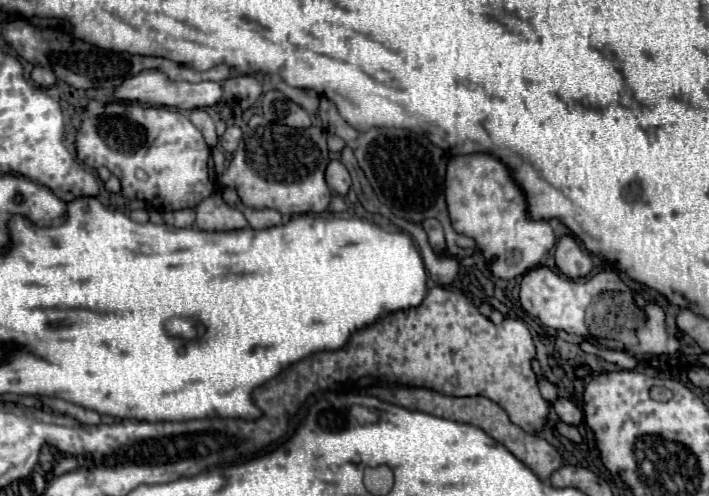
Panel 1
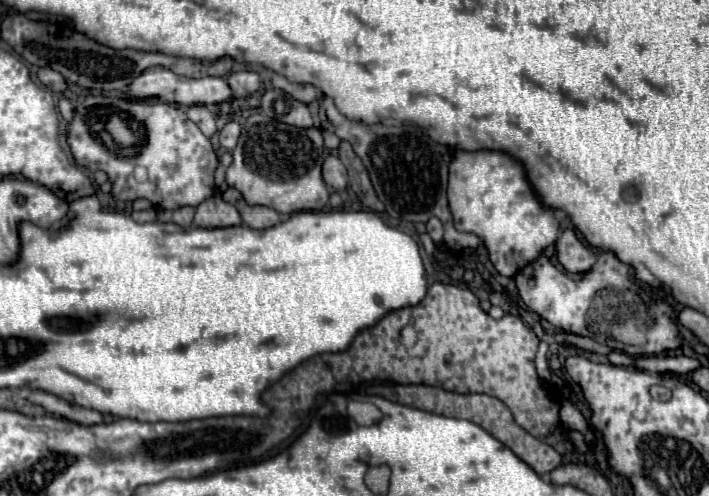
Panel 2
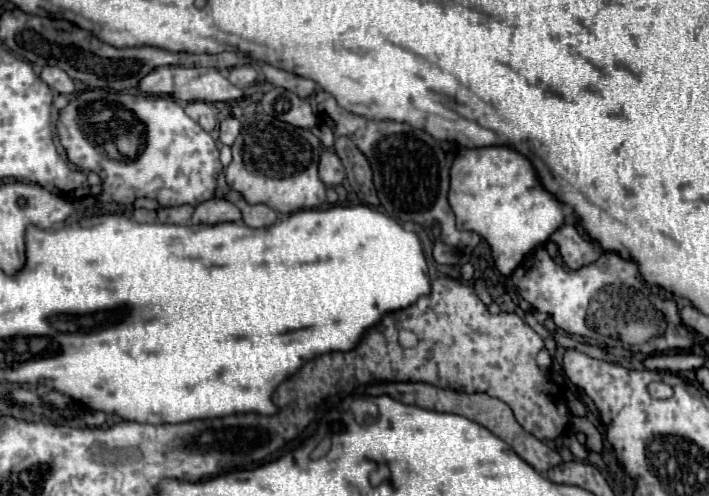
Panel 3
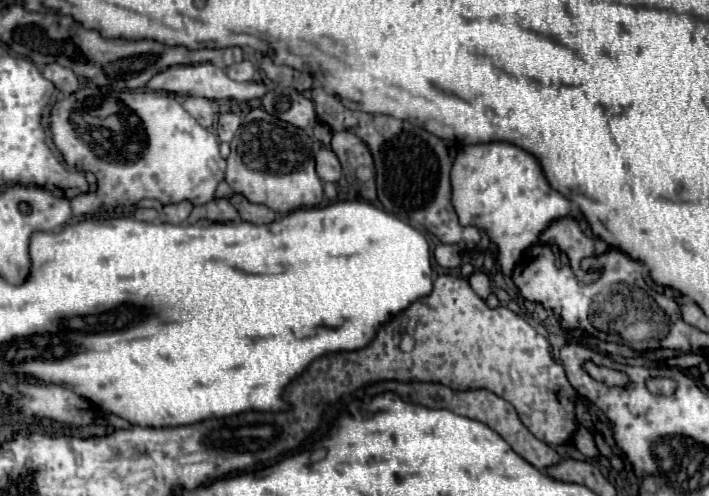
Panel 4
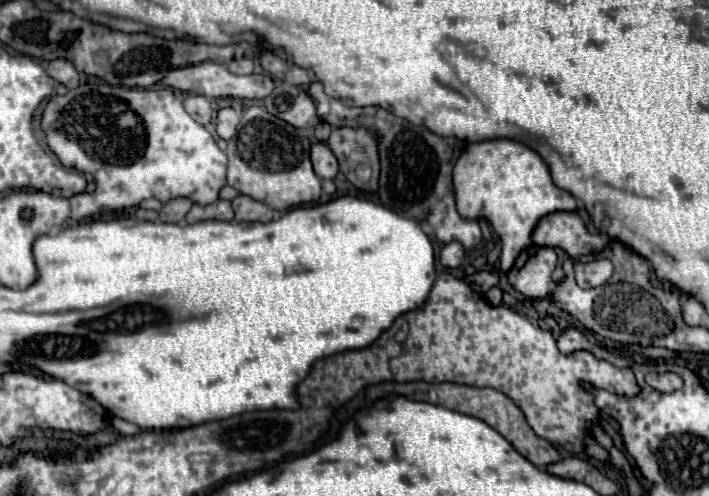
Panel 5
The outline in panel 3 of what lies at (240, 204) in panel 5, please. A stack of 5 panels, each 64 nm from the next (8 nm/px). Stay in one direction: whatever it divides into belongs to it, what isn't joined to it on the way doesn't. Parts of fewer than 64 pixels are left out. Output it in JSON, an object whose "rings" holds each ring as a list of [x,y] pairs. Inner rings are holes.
{"rings":[[[230,190],[224,198],[240,208],[242,220],[244,220],[244,224],[250,226],[250,228],[272,226],[272,224],[278,220],[278,214],[276,214],[272,208],[268,208],[268,206],[264,206],[264,204],[252,206],[252,204],[248,204],[248,202],[240,196],[240,192],[236,192],[236,190]]]}

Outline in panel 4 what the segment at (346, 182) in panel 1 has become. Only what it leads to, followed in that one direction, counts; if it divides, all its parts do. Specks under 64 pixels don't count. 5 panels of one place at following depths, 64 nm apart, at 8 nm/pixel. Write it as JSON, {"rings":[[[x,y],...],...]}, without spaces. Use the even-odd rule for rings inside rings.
{"rings":[[[320,148],[316,154],[316,172],[322,182],[338,182],[342,176],[340,162],[330,148]]]}

